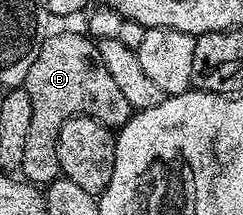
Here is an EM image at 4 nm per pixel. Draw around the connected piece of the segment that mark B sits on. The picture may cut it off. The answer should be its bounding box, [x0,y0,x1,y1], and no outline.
[20,34,135,184]

